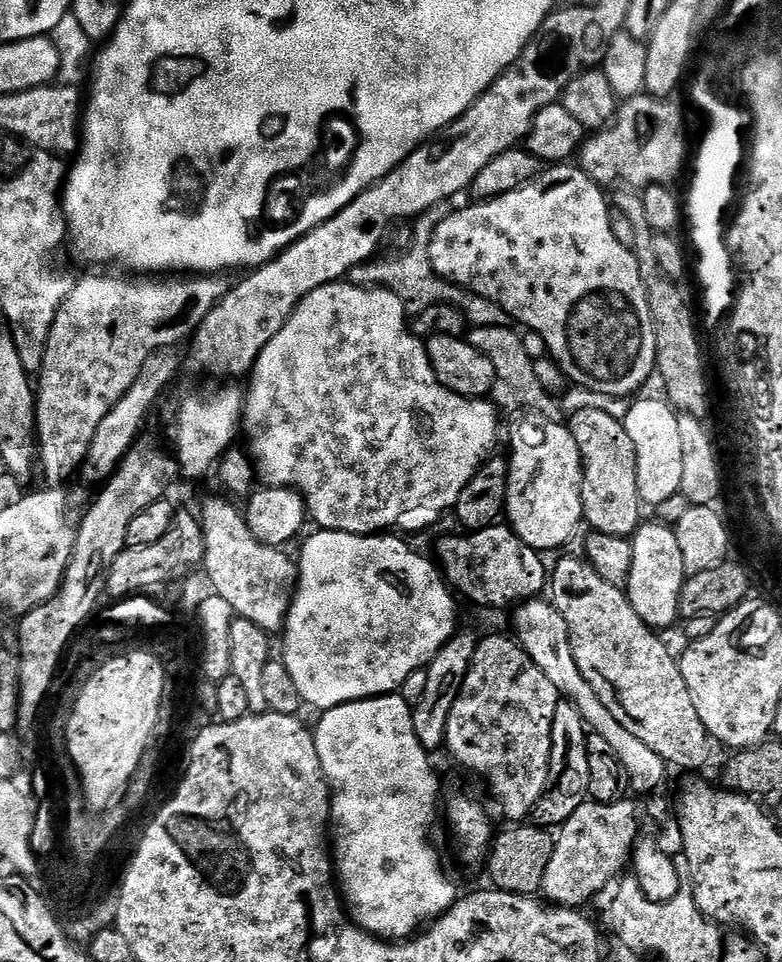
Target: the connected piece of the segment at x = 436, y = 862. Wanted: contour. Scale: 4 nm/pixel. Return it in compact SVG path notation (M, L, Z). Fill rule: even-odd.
M389 694L374 696L370 700L355 700L353 704L343 704L337 708L329 708L317 724L314 724L316 749L320 759L320 769L328 779L332 814L330 817L330 848L334 853L334 876L338 881L339 891L342 893L343 903L346 905L347 915L356 927L369 932L372 936L389 942L403 942L419 933L429 922L437 916L447 912L448 908L456 903L458 891L456 884L440 869L440 856L432 849L428 835L432 832L432 823L436 820L436 799L440 796L440 780L432 769L433 757L418 742L418 734L414 730L412 717L413 705L408 704L403 695Z

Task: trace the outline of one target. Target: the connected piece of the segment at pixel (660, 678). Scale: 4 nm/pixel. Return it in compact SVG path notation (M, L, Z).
M568 556L565 560L560 560L556 565L550 568L550 592L552 588L552 596L550 595L550 603L556 607L558 614L562 614L562 618L566 618L566 630L570 634L570 646L574 650L574 662L578 662L578 670L582 670L582 678L586 678L586 682L590 682L590 690L594 690L594 694L598 694L598 698L602 702L602 706L606 706L606 710L610 710L610 714L614 714L614 718L618 718L618 722L622 722L622 726L626 726L626 730L630 730L630 734L634 734L634 738L644 742L646 746L654 754L658 754L658 758L662 758L665 765L676 768L700 768L708 760L708 744L710 745L710 737L706 726L702 726L702 718L698 718L698 710L694 710L694 700L690 698L690 690L686 690L686 682L682 678L682 670L680 669L679 659L659 640L657 633L646 622L642 622L642 618L638 614L638 610L634 610L634 606L628 601L628 594L624 588L615 588L610 586L610 582L606 582L598 575L591 564L583 558Z

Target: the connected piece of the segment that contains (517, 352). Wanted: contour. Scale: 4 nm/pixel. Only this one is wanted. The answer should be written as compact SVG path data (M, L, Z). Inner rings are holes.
M490 326L489 328L472 328L467 333L466 339L473 344L479 352L486 354L490 362L494 362L496 371L495 395L498 394L499 403L506 409L514 412L526 408L525 411L550 418L551 421L563 423L564 412L557 399L549 396L544 388L540 376L536 373L537 365L530 354L526 354L523 335L515 327ZM536 367L536 368L535 368ZM503 403L503 404L502 404Z

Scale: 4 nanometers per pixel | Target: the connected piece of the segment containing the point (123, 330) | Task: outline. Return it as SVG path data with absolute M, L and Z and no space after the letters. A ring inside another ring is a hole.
M116 274L120 276L84 276L73 283L70 294L62 302L58 314L54 318L54 326L48 335L48 341L44 347L44 365L38 373L38 387L36 394L36 439L38 441L38 464L44 467L44 476L47 483L52 486L59 485L60 479L68 480L72 475L81 471L86 454L90 450L90 442L94 442L94 430L98 430L98 425L102 423L102 418L110 414L110 410L134 386L138 374L144 369L144 364L154 353L161 350L172 350L189 339L195 333L196 327L204 321L206 314L214 310L214 306L223 296L228 293L230 284L223 275L220 274L172 274L167 278L153 278L148 274Z

